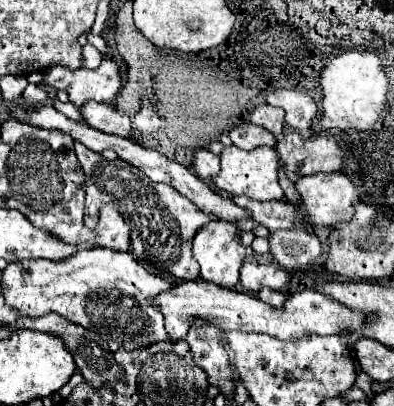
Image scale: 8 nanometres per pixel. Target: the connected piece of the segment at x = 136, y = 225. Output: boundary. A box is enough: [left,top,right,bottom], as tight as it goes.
[75,141,217,281]

